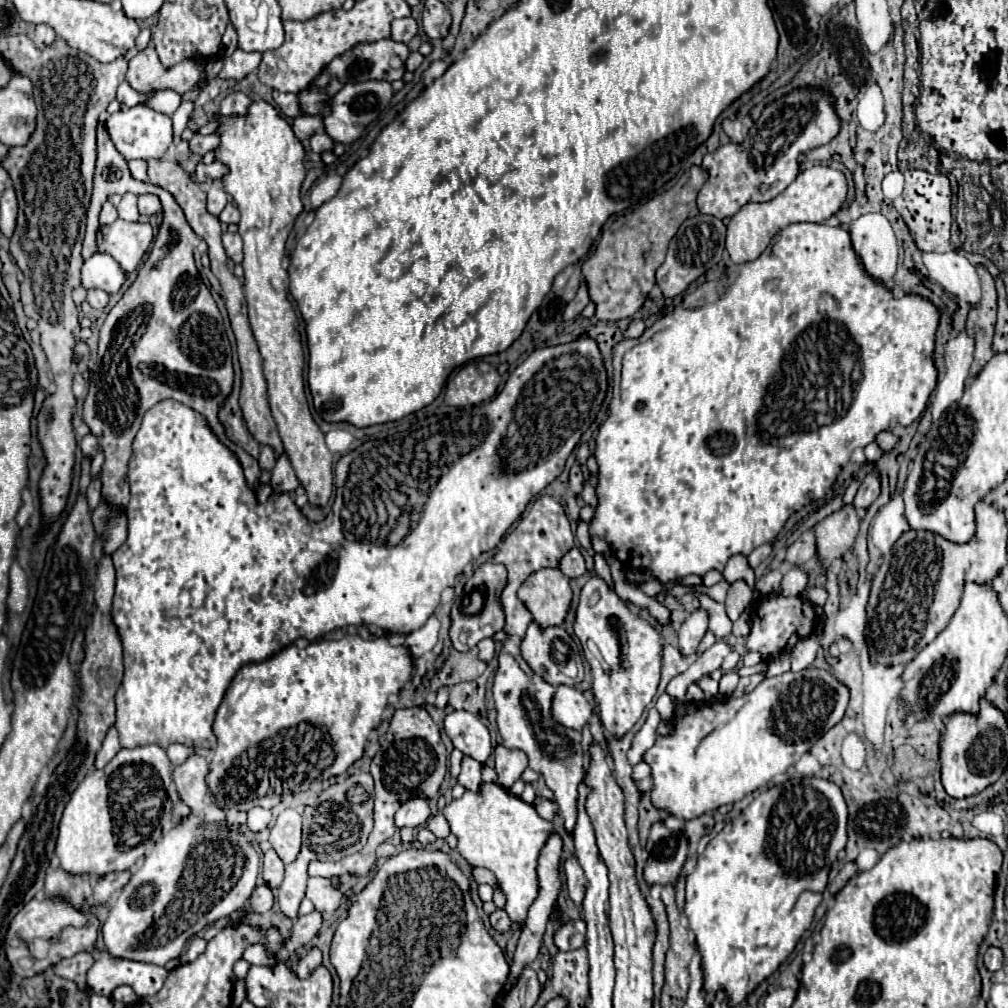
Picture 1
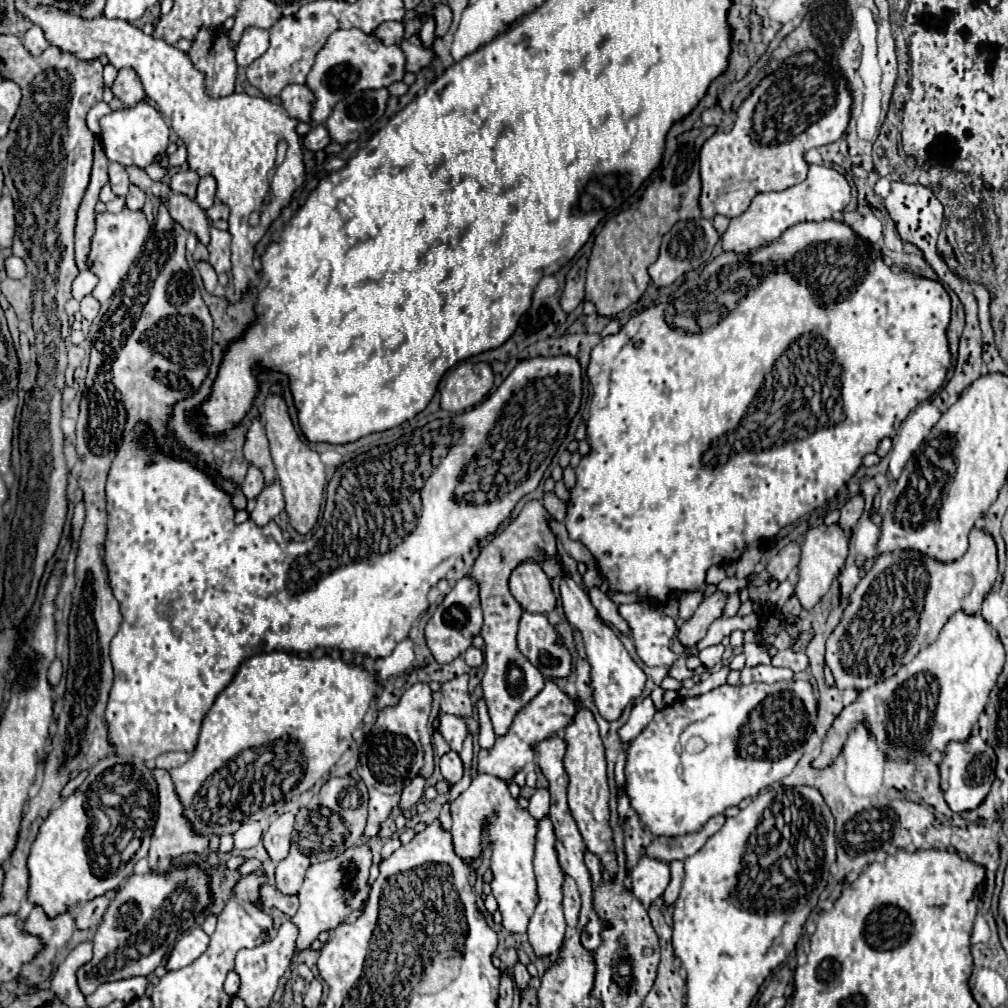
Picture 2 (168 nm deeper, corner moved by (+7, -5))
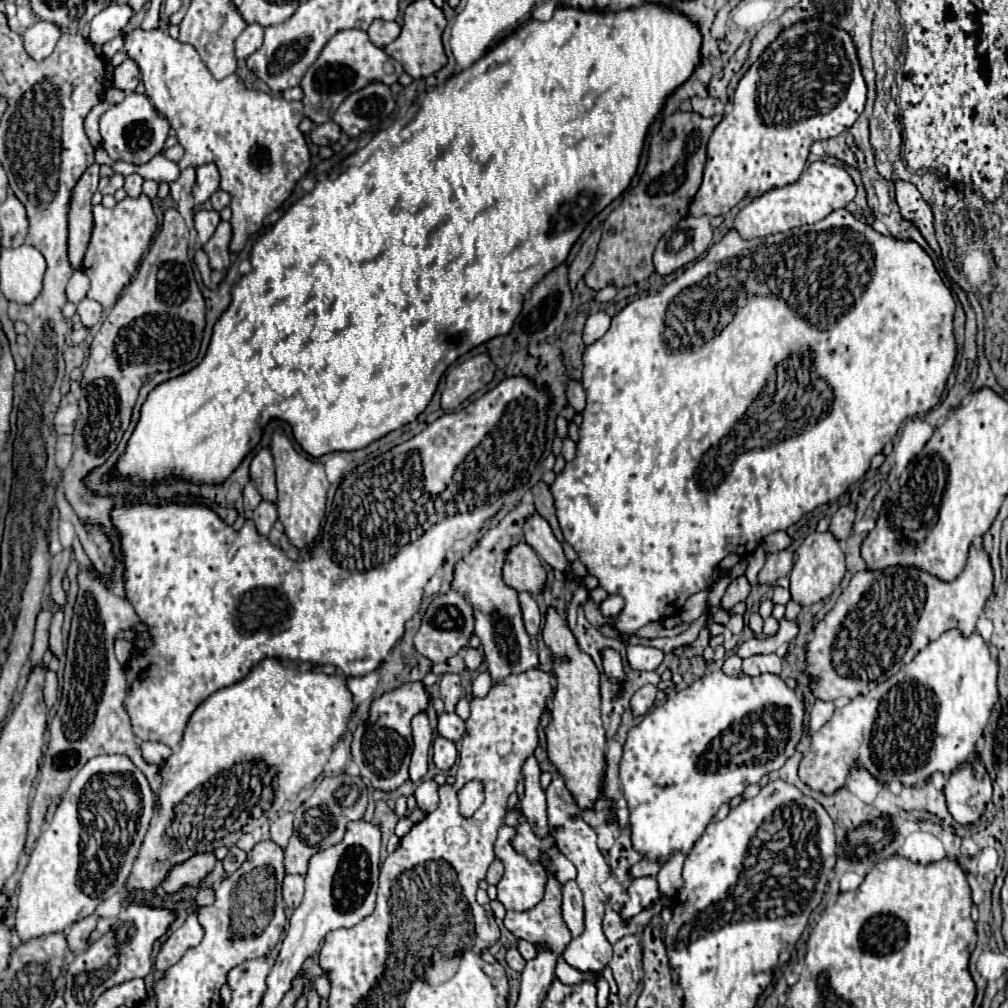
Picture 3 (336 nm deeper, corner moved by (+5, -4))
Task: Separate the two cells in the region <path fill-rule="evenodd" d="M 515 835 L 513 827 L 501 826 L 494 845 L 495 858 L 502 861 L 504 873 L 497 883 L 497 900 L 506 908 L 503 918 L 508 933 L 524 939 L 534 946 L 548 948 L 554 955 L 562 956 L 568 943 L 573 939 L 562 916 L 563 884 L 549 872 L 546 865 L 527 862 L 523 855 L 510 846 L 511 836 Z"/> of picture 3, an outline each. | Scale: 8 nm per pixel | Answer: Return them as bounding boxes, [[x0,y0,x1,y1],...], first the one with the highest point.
[[494,825,548,911],[503,871,573,956]]

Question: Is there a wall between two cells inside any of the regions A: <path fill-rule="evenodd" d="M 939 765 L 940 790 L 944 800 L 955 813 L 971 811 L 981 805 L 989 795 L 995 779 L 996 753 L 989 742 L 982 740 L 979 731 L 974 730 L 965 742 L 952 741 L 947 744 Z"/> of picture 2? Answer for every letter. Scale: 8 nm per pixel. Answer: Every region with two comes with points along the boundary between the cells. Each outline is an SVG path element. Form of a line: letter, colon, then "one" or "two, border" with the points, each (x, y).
A: one

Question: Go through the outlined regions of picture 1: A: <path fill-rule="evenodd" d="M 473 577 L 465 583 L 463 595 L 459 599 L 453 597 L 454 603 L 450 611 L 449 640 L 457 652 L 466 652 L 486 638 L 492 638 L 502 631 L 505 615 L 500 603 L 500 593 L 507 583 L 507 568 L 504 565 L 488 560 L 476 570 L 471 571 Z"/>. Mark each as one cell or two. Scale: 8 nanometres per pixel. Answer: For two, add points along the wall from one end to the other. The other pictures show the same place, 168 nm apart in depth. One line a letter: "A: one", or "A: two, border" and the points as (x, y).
A: one

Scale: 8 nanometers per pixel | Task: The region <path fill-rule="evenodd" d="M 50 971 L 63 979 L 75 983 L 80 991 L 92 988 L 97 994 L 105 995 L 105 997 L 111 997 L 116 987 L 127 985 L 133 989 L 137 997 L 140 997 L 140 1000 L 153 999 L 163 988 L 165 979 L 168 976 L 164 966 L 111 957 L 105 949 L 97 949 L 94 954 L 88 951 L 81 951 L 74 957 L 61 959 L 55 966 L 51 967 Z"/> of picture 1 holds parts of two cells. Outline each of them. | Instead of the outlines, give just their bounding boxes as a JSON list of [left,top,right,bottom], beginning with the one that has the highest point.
[[86,949,168,1000],[50,951,94,991]]

